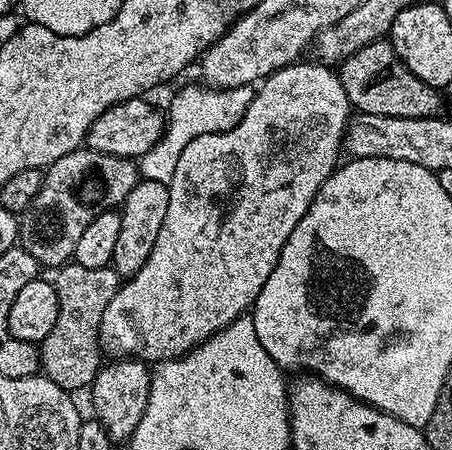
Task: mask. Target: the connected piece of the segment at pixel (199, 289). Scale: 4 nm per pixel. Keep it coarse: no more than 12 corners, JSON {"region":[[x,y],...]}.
{"region":[[289,64],[183,146],[106,357],[176,360],[252,309],[351,105]]}

